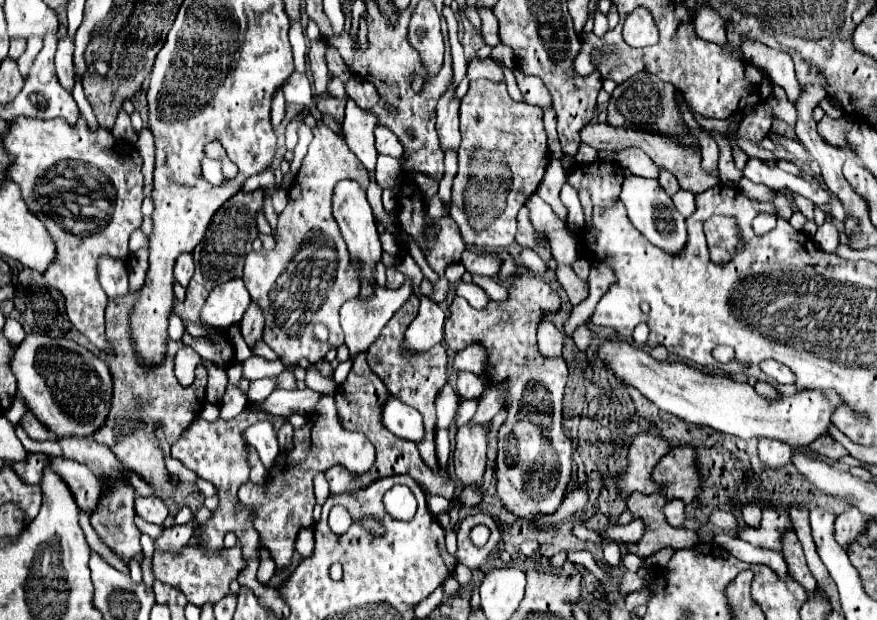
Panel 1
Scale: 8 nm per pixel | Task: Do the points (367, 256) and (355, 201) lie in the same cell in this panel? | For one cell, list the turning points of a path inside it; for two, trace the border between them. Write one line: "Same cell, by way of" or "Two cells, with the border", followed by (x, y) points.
Same cell, by way of (360, 229)

